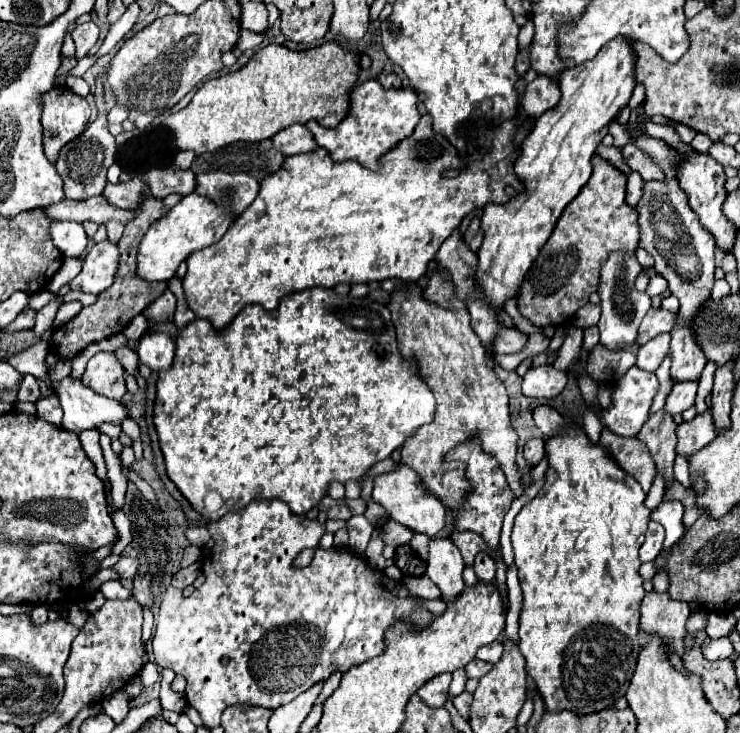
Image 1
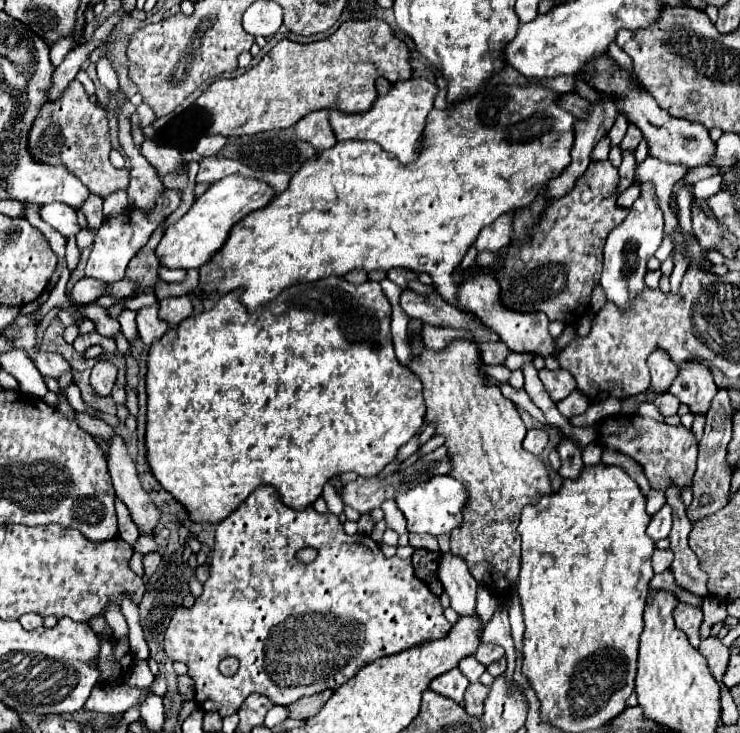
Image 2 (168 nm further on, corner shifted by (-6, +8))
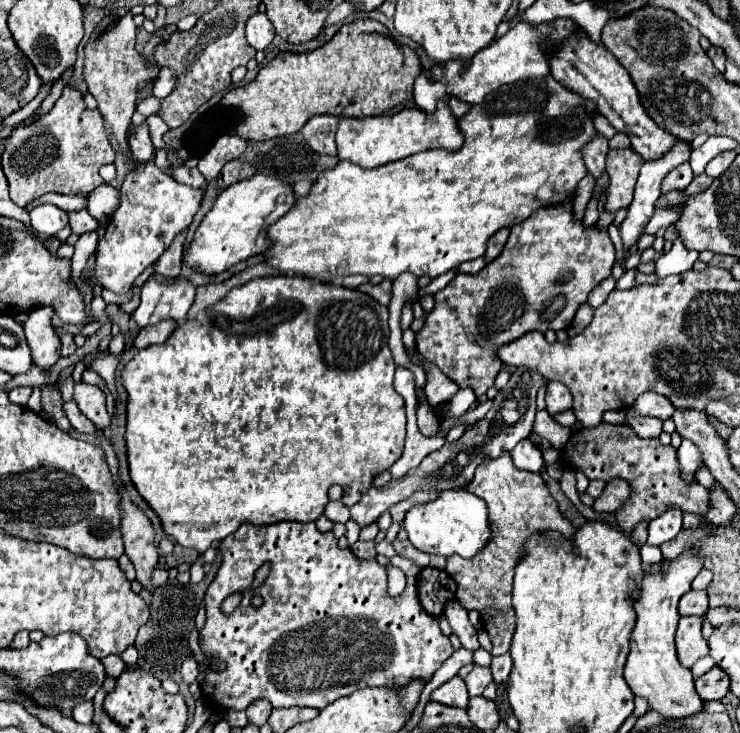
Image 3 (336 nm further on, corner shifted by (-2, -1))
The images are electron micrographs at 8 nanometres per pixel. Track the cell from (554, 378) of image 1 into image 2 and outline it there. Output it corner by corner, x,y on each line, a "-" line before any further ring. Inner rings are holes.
542,369
542,371
538,373
538,377
540,377
540,381
544,383
544,387
546,387
550,399
556,401
556,403
562,401
564,397
568,397
568,395
576,389
574,377
572,377
568,371
564,371
564,369
558,369
558,371

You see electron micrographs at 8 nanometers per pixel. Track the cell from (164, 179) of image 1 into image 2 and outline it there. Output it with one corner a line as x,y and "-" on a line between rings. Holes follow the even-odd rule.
144,139
140,145
142,155
156,167
158,175
166,175
170,171
180,171
182,169
182,155
174,147
164,147
158,145
152,139

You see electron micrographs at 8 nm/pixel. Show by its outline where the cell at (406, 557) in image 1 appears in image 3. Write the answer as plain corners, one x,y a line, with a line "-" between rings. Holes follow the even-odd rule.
426,566
418,574
418,594
422,608
432,616
440,616
444,602
456,594
456,582
444,570

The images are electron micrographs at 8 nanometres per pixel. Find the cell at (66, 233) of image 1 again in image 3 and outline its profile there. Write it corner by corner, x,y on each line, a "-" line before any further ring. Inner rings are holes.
40,204
40,206
32,208
30,220
32,220
32,228
46,236
54,236
56,232
60,232
62,228
68,226
66,212
54,204

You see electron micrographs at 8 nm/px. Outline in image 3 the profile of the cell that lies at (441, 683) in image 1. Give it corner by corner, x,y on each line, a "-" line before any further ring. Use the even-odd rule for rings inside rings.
454,676
452,680
448,680
446,684
442,684
440,688
436,688
432,692
432,700
446,704
446,706
456,706
456,708
466,708
468,706
468,692
466,692
466,684
460,676

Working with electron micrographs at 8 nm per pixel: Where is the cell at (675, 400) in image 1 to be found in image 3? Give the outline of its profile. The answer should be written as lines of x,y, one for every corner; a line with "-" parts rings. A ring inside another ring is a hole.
630,410
626,412
626,424
632,426
632,430
640,438
658,438
662,432
662,420
648,418
648,416
634,416
630,414

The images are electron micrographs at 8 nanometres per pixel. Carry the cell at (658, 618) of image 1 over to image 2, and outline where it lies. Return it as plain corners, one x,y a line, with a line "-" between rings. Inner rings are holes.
678,603
674,609
674,621
680,631
688,635
688,641
694,649
700,645
700,625
702,625
702,609
688,605
688,603

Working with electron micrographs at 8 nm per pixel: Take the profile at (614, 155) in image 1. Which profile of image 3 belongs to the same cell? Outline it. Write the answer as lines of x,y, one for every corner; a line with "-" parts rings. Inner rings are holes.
682,162
680,166
676,166
674,170
670,170
666,174
666,178
662,180
660,192
666,194
666,192
672,192
672,190
684,190
692,180
694,180
694,174
692,174
688,162

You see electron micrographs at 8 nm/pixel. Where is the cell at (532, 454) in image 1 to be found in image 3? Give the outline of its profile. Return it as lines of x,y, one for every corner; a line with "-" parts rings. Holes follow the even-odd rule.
522,440
522,444
516,444
514,452
512,454
512,460
518,468
522,470
530,470
530,472
540,472
542,466
544,466
544,460
542,460
542,452
538,450
536,444
532,444
530,440

